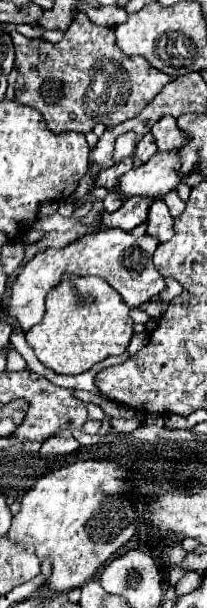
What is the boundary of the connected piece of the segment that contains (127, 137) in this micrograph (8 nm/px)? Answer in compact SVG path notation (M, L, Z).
M125 132L117 138L115 142L115 162L127 158L127 156L133 156L135 152L135 144L137 144L137 136L135 132Z

